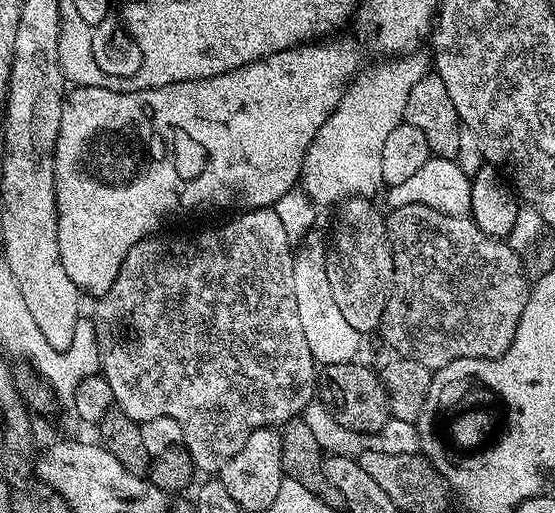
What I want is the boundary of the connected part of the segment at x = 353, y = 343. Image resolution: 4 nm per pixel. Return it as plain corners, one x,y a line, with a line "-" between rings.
306,237
296,247
293,256
295,304
299,304
299,321
303,323
303,336
307,336
307,348
311,348
314,363
326,367
352,362
361,350
363,335
355,328
351,328
343,312
339,312
335,296
331,296
331,284
327,284
326,243
323,244
313,237

